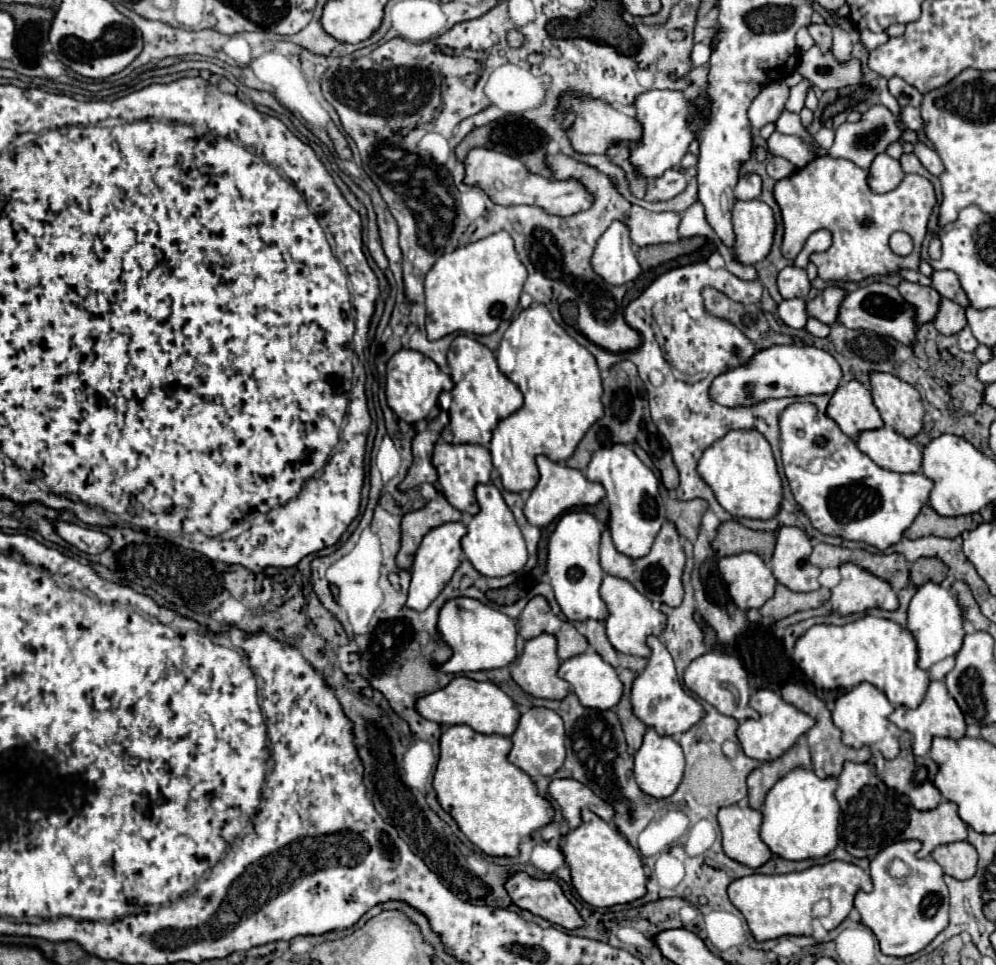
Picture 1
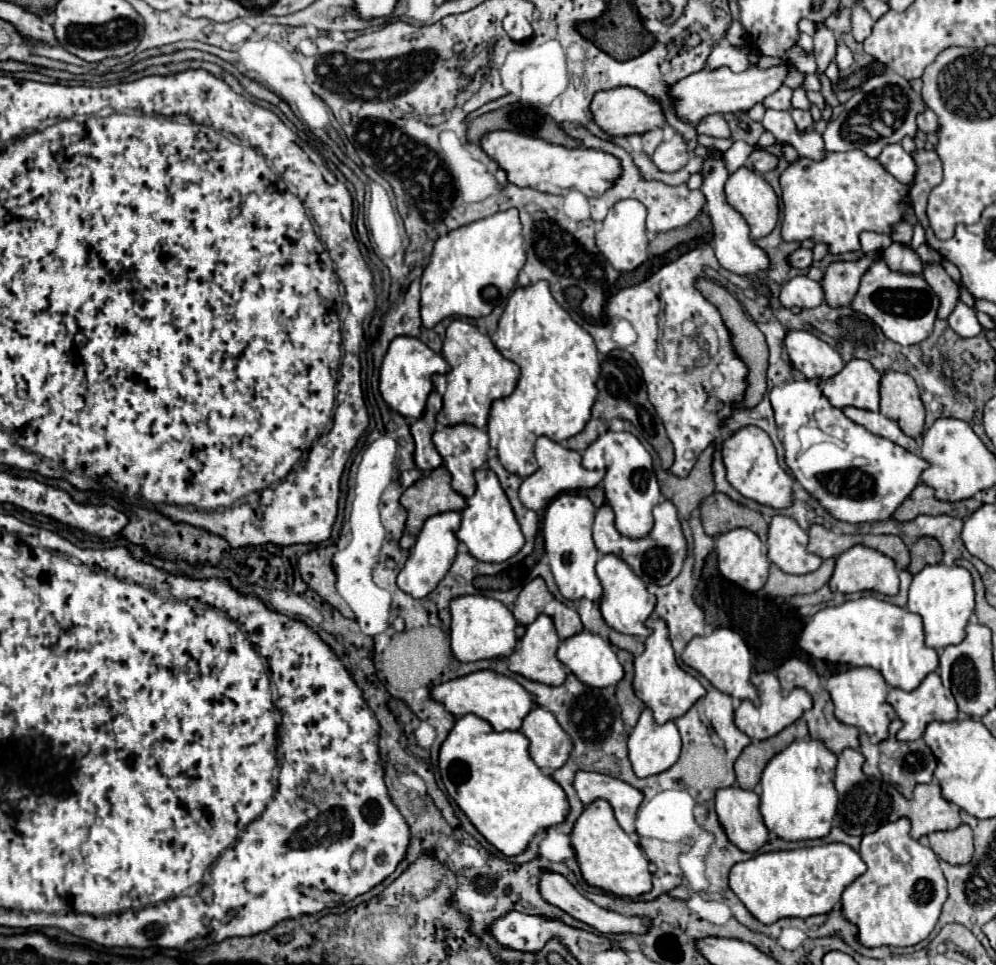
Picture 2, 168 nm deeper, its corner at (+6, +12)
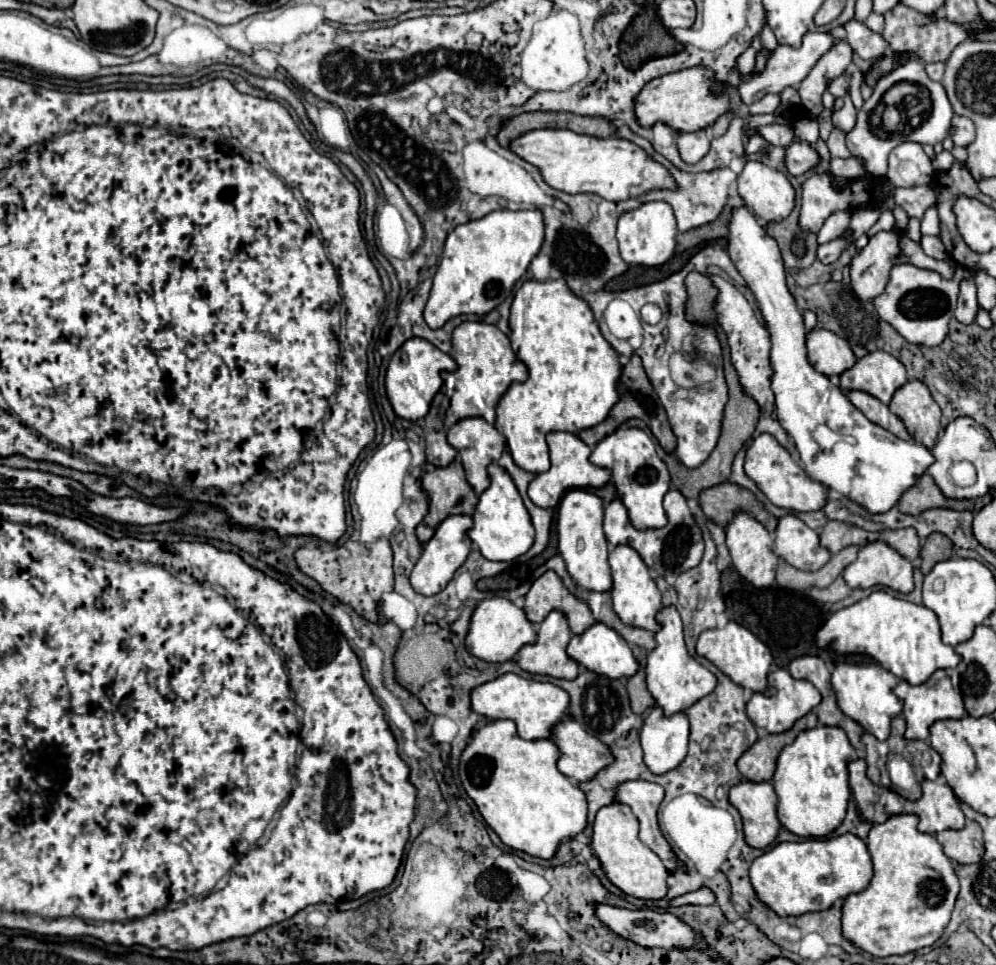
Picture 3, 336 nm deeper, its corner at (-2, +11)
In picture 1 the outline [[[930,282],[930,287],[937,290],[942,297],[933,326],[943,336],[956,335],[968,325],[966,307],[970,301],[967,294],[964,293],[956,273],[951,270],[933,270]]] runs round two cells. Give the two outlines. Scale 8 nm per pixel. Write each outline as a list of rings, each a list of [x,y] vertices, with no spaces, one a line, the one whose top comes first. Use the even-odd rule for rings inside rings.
[[[933,270],[930,276],[930,287],[940,293],[942,298],[952,299],[961,304],[963,308],[968,307],[970,301],[962,289],[959,278],[951,270]]]
[[[941,298],[937,316],[932,323],[943,336],[956,335],[965,325],[968,325],[966,308],[952,299]]]

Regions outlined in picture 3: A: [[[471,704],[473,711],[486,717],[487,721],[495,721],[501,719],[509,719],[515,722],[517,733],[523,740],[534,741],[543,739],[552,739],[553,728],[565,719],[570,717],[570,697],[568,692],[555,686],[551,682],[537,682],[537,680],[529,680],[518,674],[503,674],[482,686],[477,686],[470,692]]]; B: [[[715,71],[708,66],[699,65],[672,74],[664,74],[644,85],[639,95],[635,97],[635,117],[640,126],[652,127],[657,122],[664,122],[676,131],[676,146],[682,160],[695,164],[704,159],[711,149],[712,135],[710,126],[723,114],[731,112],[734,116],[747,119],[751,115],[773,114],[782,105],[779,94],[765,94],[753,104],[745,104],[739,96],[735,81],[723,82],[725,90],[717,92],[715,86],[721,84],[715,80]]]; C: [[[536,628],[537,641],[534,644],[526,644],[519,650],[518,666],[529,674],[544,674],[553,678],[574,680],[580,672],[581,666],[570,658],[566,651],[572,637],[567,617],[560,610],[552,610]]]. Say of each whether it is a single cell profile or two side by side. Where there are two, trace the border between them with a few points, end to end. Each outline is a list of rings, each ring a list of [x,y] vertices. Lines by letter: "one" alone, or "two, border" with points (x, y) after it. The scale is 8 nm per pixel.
A: one
B: two, border (708, 130), (699, 128), (694, 131), (680, 131), (677, 134)
C: one

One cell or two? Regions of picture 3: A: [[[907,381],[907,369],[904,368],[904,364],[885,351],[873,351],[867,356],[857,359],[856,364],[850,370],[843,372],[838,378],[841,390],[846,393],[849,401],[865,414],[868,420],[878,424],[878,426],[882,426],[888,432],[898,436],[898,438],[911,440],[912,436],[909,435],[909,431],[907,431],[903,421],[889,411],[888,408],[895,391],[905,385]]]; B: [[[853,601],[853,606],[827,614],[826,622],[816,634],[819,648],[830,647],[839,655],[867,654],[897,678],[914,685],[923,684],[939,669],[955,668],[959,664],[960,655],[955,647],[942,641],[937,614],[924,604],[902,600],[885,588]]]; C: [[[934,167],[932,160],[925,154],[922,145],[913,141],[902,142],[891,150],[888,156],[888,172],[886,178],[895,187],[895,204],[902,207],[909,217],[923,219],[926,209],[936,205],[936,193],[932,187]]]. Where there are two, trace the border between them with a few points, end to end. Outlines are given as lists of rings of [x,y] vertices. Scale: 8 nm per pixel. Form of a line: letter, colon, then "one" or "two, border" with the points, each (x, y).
A: two, border (845, 392), (851, 389), (867, 391), (887, 405)
B: one
C: two, border (931, 183), (913, 186), (895, 188)

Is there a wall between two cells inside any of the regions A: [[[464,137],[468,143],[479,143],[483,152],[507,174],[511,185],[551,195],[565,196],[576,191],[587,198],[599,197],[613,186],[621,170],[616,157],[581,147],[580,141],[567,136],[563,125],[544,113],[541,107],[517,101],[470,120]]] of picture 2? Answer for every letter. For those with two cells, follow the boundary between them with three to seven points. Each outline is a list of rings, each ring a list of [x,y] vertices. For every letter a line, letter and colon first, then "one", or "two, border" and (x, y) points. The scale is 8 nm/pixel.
A: two, border (479, 142), (485, 133), (503, 129), (536, 135), (565, 147), (579, 146)

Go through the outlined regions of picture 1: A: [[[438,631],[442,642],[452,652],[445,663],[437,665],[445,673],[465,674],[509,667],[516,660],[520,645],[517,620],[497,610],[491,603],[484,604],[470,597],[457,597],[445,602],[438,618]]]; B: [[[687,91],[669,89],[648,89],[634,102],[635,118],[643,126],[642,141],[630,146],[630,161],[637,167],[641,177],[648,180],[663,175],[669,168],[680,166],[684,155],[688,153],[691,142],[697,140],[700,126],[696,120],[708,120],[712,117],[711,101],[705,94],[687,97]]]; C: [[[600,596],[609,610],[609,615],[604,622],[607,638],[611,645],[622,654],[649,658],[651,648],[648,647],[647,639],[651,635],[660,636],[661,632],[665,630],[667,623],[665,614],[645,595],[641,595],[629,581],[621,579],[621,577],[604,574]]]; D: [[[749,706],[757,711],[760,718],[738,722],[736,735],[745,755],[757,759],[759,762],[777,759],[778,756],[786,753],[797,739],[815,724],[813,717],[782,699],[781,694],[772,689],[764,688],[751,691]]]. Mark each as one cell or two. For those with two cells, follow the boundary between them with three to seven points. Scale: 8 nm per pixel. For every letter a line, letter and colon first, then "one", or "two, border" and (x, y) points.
A: one
B: one
C: one
D: one

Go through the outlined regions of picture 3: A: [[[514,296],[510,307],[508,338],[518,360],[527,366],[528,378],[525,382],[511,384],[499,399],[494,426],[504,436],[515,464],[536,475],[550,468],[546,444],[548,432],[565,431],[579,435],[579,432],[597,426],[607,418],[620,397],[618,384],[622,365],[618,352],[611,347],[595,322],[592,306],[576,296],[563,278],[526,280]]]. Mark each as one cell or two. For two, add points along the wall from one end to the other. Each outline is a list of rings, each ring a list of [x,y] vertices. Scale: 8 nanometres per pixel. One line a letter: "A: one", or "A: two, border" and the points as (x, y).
A: one

